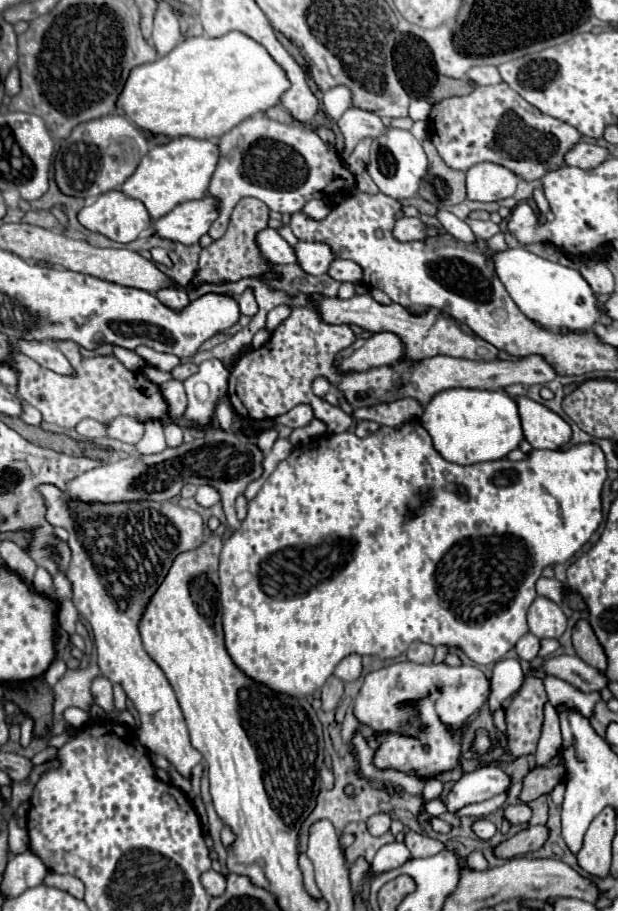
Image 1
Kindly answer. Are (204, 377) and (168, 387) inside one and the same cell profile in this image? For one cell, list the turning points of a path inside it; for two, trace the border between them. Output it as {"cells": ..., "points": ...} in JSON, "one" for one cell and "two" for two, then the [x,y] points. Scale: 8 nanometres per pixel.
{"cells":"two","points":[[183,381],[186,397],[188,400],[184,416]]}

